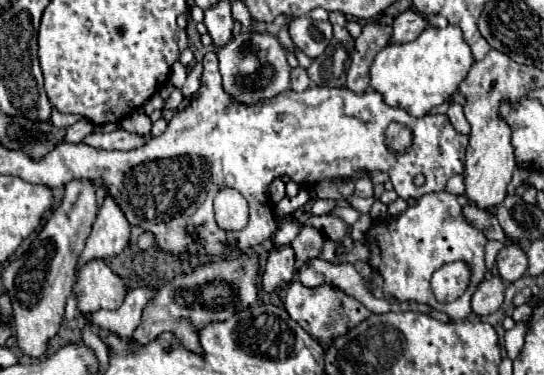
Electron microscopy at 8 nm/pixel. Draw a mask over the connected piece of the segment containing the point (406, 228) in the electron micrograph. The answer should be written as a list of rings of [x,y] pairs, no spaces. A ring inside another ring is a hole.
[[[446,190],[430,192],[426,196],[420,196],[416,206],[410,206],[396,220],[392,222],[376,220],[372,224],[372,228],[368,230],[370,266],[384,276],[386,280],[384,294],[390,294],[394,302],[404,302],[404,300],[424,302],[440,312],[446,312],[452,320],[464,320],[472,312],[470,298],[486,274],[484,246],[488,240],[478,228],[474,228],[464,220],[462,206],[466,204],[472,204],[466,196],[454,196],[454,194],[448,194]],[[458,260],[466,262],[472,270],[470,286],[458,300],[450,304],[438,304],[430,290],[430,276],[440,266],[448,262],[458,262]]]

